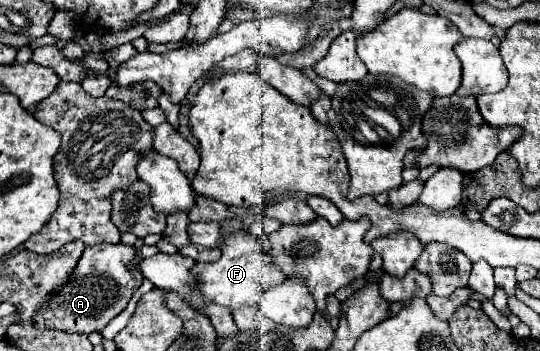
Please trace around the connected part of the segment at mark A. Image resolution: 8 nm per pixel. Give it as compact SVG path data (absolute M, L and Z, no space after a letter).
M101 243L93 247L85 247L81 259L77 261L77 269L71 273L63 289L51 295L51 301L41 307L41 311L33 317L37 329L57 329L65 333L101 333L105 325L117 317L133 297L133 293L143 283L143 275L135 265L135 247L117 243Z

